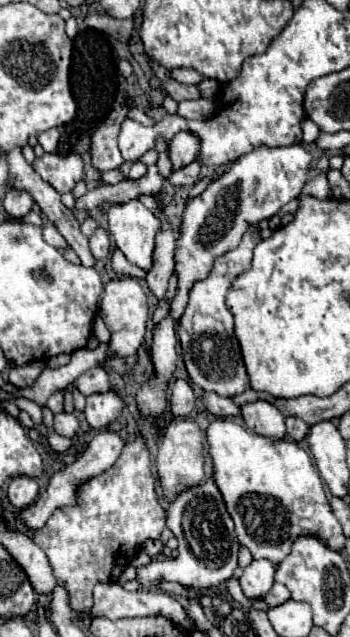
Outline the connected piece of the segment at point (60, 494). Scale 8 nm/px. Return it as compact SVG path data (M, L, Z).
M100 431L96 433L90 443L86 445L86 449L76 457L74 463L70 465L64 465L58 473L54 473L54 477L50 479L50 485L48 489L38 497L38 501L34 501L28 509L20 511L18 515L28 523L28 527L32 529L38 529L46 523L46 519L58 509L58 507L64 507L64 505L74 505L76 503L76 495L78 495L78 487L98 475L102 475L106 469L110 469L114 465L114 461L118 459L120 451L124 447L124 441L116 435L116 433L108 433L108 431Z

